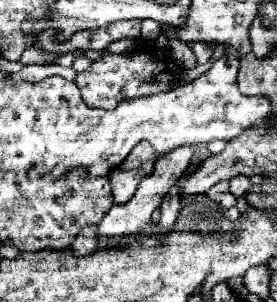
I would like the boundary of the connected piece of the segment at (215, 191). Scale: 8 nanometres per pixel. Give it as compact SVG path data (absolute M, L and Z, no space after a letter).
M218 182L218 184L214 184L212 188L210 188L210 192L206 192L206 196L212 200L212 202L216 202L216 204L220 204L220 206L224 206L224 208L230 208L230 206L234 206L236 204L236 198L230 194L230 190L228 190L228 182Z

